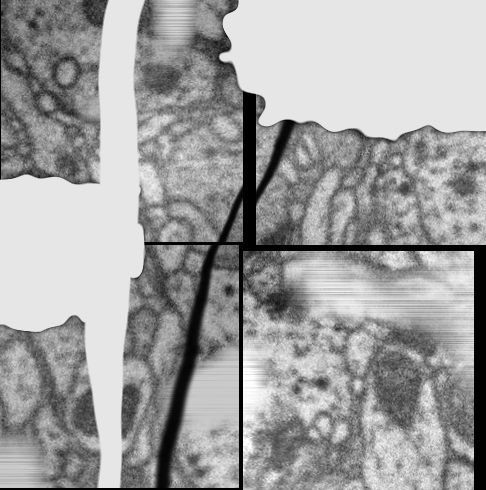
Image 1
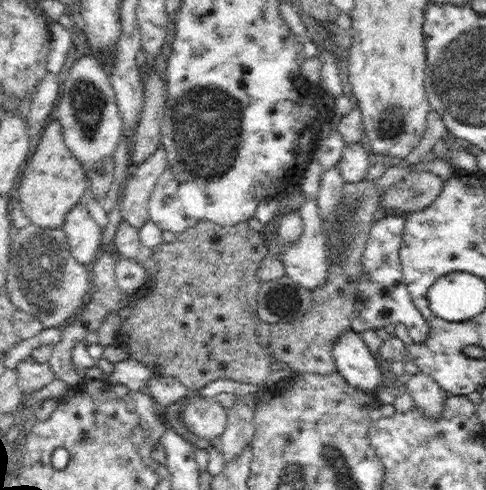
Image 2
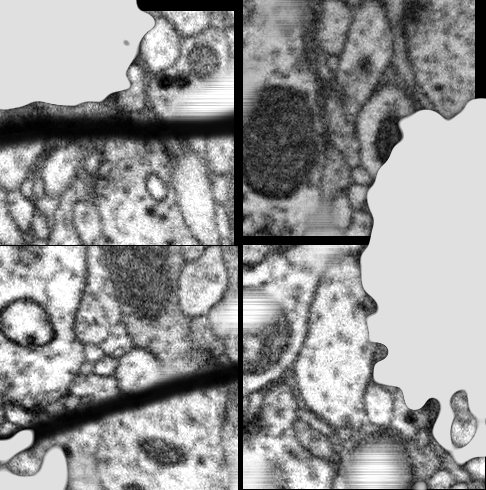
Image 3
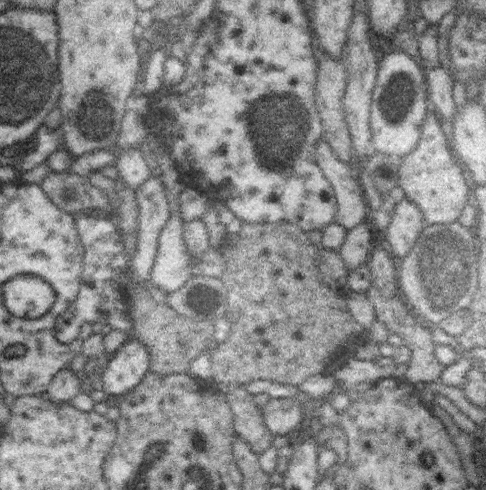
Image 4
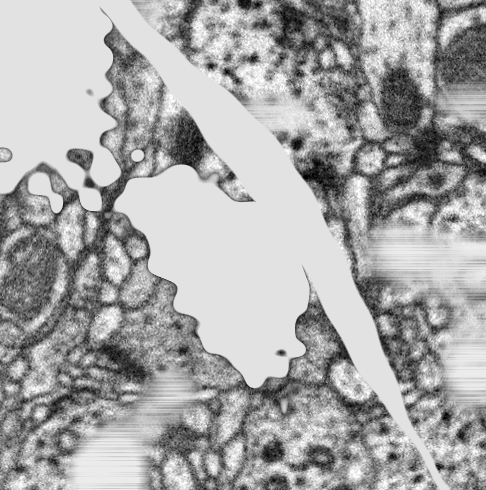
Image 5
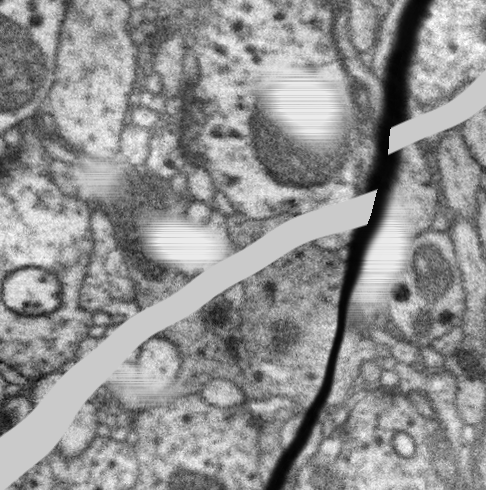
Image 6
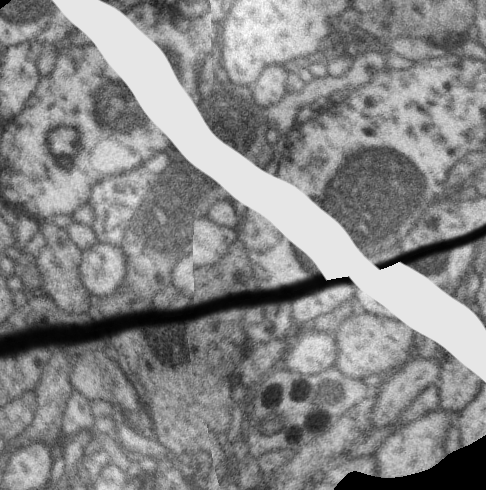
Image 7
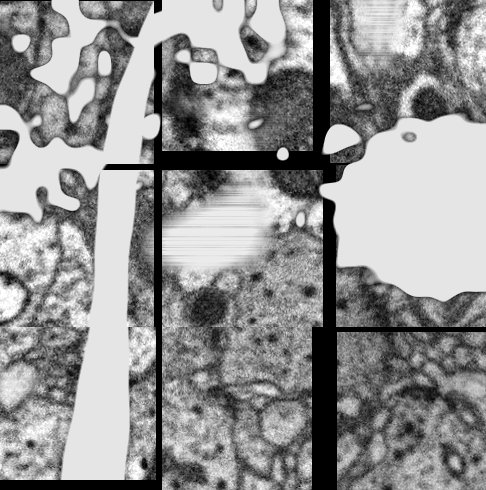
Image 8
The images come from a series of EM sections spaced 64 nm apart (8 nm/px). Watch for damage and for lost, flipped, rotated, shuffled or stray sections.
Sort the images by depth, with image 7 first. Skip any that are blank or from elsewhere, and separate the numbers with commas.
7, 3, 6, 8, 2, 4, 5, 1

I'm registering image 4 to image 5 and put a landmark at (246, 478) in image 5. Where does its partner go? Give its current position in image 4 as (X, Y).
(230, 472)

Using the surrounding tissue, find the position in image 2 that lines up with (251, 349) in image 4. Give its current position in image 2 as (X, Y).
(234, 349)

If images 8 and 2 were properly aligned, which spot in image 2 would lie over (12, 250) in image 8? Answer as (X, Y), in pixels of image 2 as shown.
(446, 247)

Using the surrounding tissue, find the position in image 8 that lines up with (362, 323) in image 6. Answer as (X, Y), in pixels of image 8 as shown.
(387, 317)

